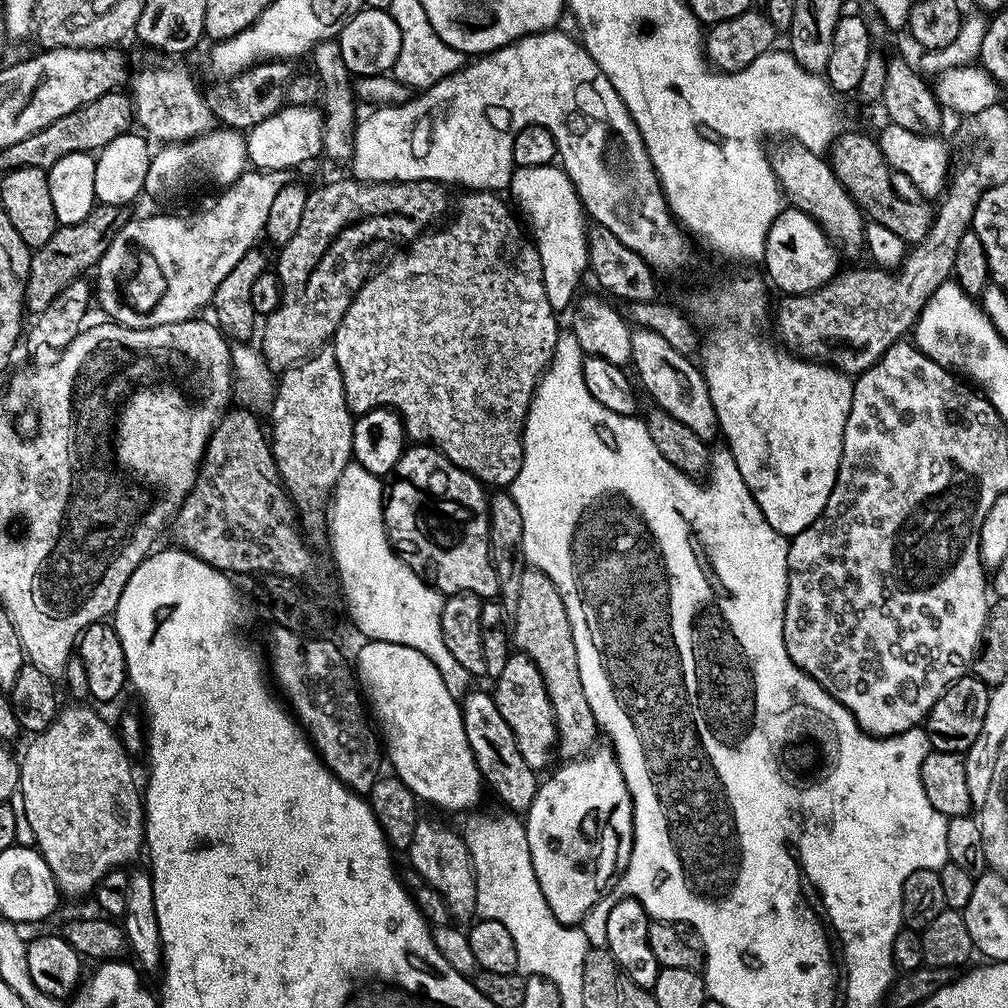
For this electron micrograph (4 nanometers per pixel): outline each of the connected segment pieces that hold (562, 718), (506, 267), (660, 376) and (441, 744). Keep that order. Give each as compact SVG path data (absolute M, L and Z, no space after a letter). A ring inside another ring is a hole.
M525 567L522 587L518 593L518 606L510 614L510 640L523 655L528 656L538 666L542 674L550 706L554 710L556 723L556 746L565 761L579 760L587 756L597 743L598 725L590 702L582 690L582 678L578 678L578 650L574 650L574 634L570 630L570 618L558 594L558 586L546 578L537 568Z
M465 191L464 197L457 204L455 201L454 208L457 208L457 212L452 224L445 223L440 226L445 226L445 228L437 227L435 230L428 230L417 235L416 239L405 247L408 248L405 252L398 253L385 268L377 267L373 271L358 290L356 297L350 302L338 330L330 341L330 350L335 354L338 366L342 370L342 386L350 411L354 414L363 414L372 408L391 408L400 415L409 441L437 448L445 458L454 462L454 466L466 470L481 484L485 486L493 484L491 486L493 489L504 490L512 485L514 478L518 478L522 470L524 420L528 417L528 407L536 392L536 386L552 362L552 355L556 349L561 329L556 328L558 316L550 306L550 298L546 298L542 262L535 243L526 235L513 209L511 207L508 209L494 193L488 191Z
M635 327L630 338L630 350L631 367L636 367L635 379L638 384L640 379L639 387L648 391L651 403L678 418L682 426L690 426L698 438L706 442L717 439L716 411L710 402L710 390L704 381L703 371L689 357L678 354L678 350L674 350L674 346L670 346L670 342L666 342L666 338L656 331Z
M368 640L357 650L356 660L354 656L354 675L363 699L370 705L371 715L378 721L387 763L388 760L392 763L391 771L414 793L417 801L424 803L425 800L428 804L437 804L452 812L474 807L480 800L482 777L468 745L461 705L457 697L446 690L446 682L442 682L438 666L434 666L426 654L410 646L385 640Z

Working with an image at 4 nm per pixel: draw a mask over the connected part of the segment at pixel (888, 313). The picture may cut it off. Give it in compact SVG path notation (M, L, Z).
M975 167L960 169L951 177L946 193L939 201L934 212L932 229L928 237L919 244L909 247L907 255L895 271L885 271L877 266L856 268L853 272L837 271L828 283L812 292L803 292L797 296L788 294L784 301L774 308L774 332L779 343L801 360L815 360L817 364L827 364L829 368L837 368L840 372L855 378L870 366L874 366L900 340L905 339L915 329L916 319L926 302L938 290L938 286L949 283L954 276L954 258L958 254L958 242L962 242L962 234L972 227L974 210L980 201L982 181Z

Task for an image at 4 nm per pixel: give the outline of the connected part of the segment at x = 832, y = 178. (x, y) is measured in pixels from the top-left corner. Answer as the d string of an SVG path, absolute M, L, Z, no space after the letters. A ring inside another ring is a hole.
M780 142L777 144L780 145L776 149L771 149L770 159L776 180L780 184L780 190L784 193L787 203L795 211L807 214L826 233L829 240L839 245L843 255L844 252L848 256L856 256L859 252L863 253L866 248L864 243L864 224L866 218L856 203L852 201L847 190L842 186L842 182L838 182L831 163L823 155L806 150L806 146L801 144L795 142Z

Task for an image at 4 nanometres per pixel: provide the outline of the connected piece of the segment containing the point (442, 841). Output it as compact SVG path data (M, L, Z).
M422 818L414 826L414 838L406 849L406 856L412 863L411 871L441 895L453 921L471 921L476 916L476 873L472 871L472 859L459 831L451 832Z

